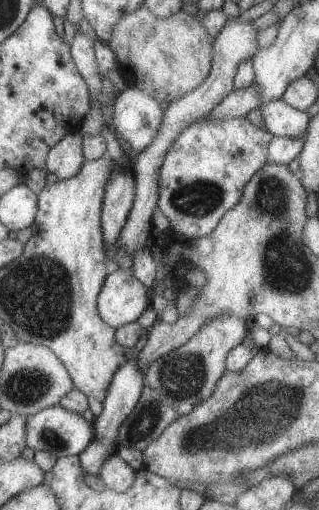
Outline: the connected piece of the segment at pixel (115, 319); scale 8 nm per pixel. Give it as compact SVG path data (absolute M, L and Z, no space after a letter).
M110 268L96 298L98 315L117 328L134 322L150 305L149 291L134 277L131 269Z

